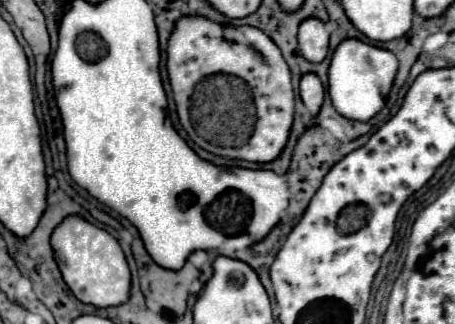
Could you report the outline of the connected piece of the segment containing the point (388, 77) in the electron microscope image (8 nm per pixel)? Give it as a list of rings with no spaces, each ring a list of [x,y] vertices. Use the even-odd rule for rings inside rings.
[[[344,39],[336,47],[328,67],[328,91],[332,97],[332,105],[346,119],[368,121],[384,107],[384,97],[394,83],[396,71],[398,59],[392,51],[362,43],[360,39]]]

